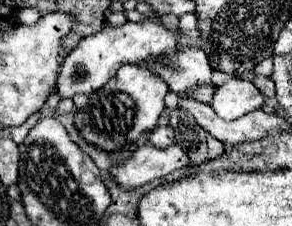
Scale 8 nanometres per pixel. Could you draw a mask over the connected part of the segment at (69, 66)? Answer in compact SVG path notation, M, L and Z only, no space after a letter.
M148 17L138 23L126 21L120 27L104 25L102 31L84 37L62 61L56 83L60 97L72 97L74 93L88 95L92 91L98 91L126 63L150 69L154 75L162 77L168 89L174 93L190 93L200 85L212 83L212 69L208 65L206 53L198 47L186 47L178 53L176 31L166 29L160 21L156 21L156 17Z

